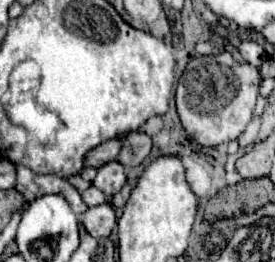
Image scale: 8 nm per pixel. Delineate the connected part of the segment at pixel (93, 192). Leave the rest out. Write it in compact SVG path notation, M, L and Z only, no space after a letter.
M90 185L90 187L82 193L82 199L84 199L84 203L86 203L88 207L96 207L96 205L102 205L102 203L106 201L104 193L102 193L98 187L94 187L94 185Z

